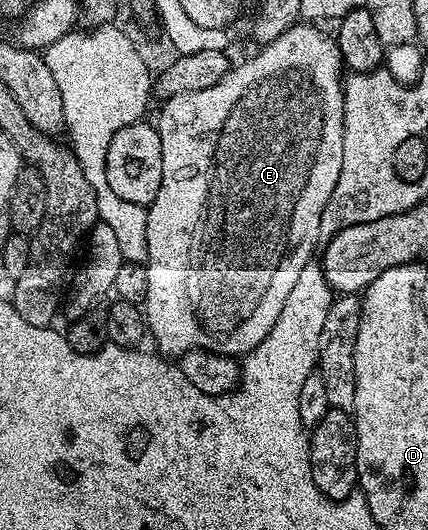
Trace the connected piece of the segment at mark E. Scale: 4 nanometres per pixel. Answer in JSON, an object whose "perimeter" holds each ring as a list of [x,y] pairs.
{"perimeter":[[[296,25],[291,27],[287,32],[282,33],[271,44],[265,44],[258,48],[257,53],[252,59],[247,59],[244,63],[236,62],[230,71],[217,81],[217,85],[209,85],[209,89],[197,89],[197,93],[181,93],[177,97],[166,100],[162,104],[163,112],[159,115],[157,130],[161,137],[161,189],[157,189],[157,197],[147,207],[147,228],[145,237],[147,238],[147,262],[145,264],[149,273],[149,293],[145,300],[145,322],[150,338],[155,338],[158,354],[163,357],[178,357],[185,354],[186,351],[211,351],[215,355],[229,355],[232,357],[246,357],[273,329],[277,317],[281,317],[281,309],[285,309],[285,301],[289,293],[293,293],[293,285],[301,277],[303,271],[308,270],[311,254],[316,251],[321,243],[319,230],[321,229],[321,217],[325,213],[325,205],[329,205],[329,197],[333,197],[333,189],[337,189],[337,177],[341,177],[341,161],[345,153],[345,137],[343,136],[343,81],[345,78],[345,68],[343,58],[339,52],[339,46],[336,45],[334,38],[330,34],[326,35],[323,31],[318,31],[315,25]]]}

